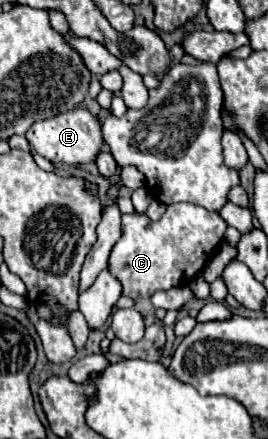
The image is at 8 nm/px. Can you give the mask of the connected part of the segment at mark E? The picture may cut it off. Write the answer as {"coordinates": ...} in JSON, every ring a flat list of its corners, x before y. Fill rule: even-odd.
{"coordinates":[[77,106,69,112,57,114,47,120,35,122,25,138,35,148,37,154,51,162,63,162,63,164,91,164,97,160,101,148,103,148,103,136,101,136,101,122,97,116,93,116,87,108]]}

